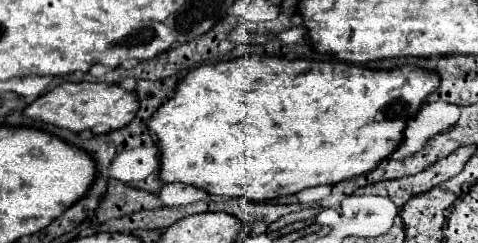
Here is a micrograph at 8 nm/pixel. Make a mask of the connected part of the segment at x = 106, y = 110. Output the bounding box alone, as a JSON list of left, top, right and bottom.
[24,82,140,134]

